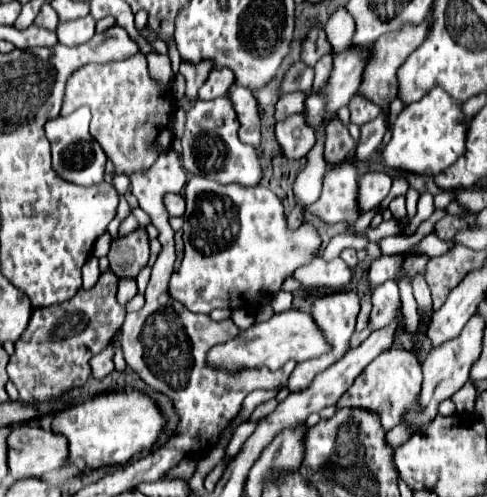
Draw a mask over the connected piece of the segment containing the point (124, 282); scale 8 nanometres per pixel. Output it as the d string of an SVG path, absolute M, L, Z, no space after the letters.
M120 278L117 291L117 301L125 307L137 294L136 281L128 278Z

